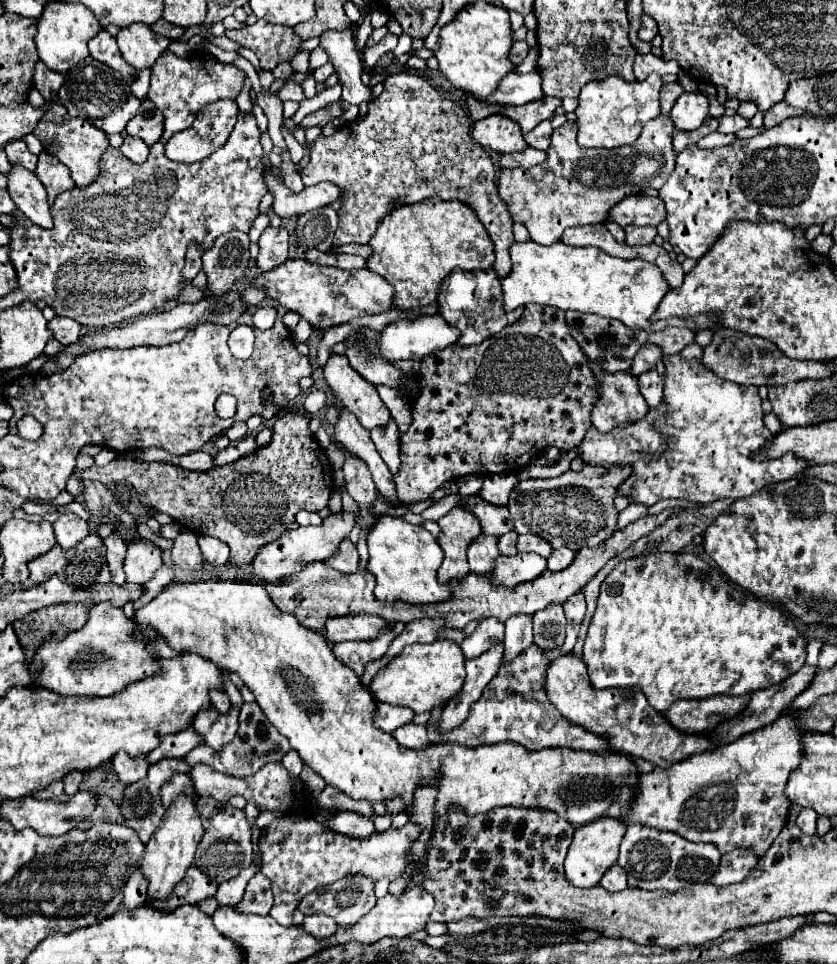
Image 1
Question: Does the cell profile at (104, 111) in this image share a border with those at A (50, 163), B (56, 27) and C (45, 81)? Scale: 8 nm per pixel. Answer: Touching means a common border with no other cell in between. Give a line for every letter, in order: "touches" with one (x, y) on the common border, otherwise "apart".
A: apart
B: touches (76, 64)
C: touches (62, 83)

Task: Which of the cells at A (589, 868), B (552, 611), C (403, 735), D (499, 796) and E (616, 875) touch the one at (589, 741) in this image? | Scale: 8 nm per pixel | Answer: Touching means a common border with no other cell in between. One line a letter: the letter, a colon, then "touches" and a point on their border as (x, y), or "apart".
A: apart
B: touches (538, 646)
C: touches (427, 735)
D: touches (522, 746)
E: apart

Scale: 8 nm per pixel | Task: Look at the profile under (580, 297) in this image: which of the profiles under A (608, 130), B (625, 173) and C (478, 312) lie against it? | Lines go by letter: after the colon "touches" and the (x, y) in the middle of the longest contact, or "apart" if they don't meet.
A: apart
B: touches (543, 244)
C: touches (503, 299)

